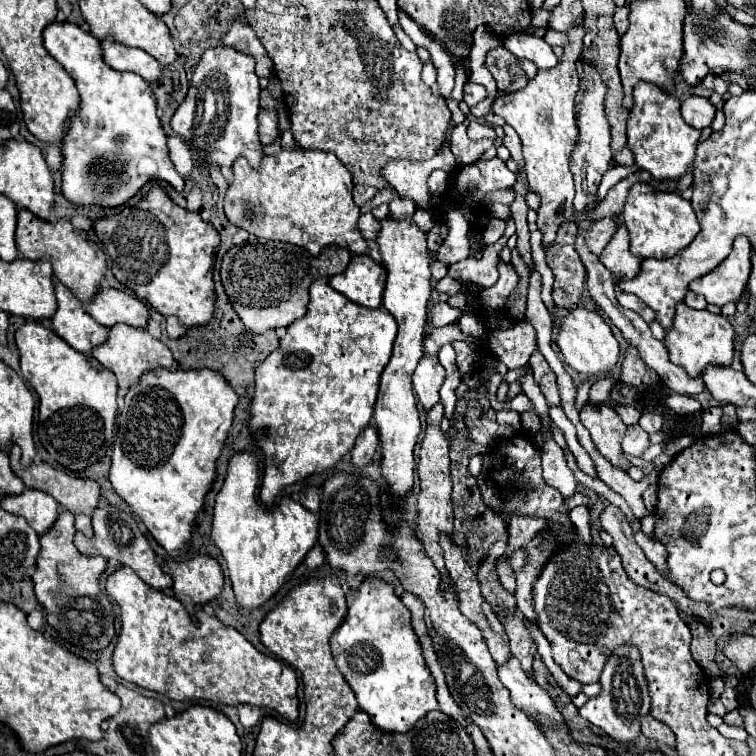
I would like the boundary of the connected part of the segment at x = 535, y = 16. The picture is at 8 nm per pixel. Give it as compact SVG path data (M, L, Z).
M543 7L532 10L531 25L534 28L545 27L548 23L550 12L545 11Z

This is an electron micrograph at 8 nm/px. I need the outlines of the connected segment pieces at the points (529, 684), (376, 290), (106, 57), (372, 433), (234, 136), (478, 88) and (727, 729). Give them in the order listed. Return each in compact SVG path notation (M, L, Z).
M509 657L507 663L499 665L497 673L499 673L499 681L511 691L513 703L521 711L525 711L531 719L553 729L565 723L553 699L531 677L525 675L525 671L521 669L515 657Z
M353 255L349 267L329 279L331 287L353 303L377 309L381 307L385 289L385 267L369 255Z
M113 37L101 39L101 53L103 61L117 71L133 71L139 77L143 77L147 83L157 81L161 77L161 63L155 61L149 53L137 49L137 47L125 47L123 43L117 43Z
M367 425L365 431L361 431L361 435L355 441L355 447L351 451L351 461L355 467L365 467L373 461L375 451L379 445L379 437L377 437L377 427L375 425Z
M235 47L207 49L195 67L187 97L171 119L171 127L189 141L193 151L199 151L205 163L231 167L231 163L243 155L249 165L257 169L263 157L257 133L259 91L259 77L255 75L255 59L251 55Z
M467 81L465 83L465 89L463 89L463 101L471 107L471 105L477 105L479 101L483 101L487 97L487 91L483 85L477 85L473 81Z
M725 723L719 725L717 727L719 729L719 733L723 735L723 737L729 737L729 739L737 739L737 741L745 741L749 735L741 729L741 727L731 727L731 725L727 725Z

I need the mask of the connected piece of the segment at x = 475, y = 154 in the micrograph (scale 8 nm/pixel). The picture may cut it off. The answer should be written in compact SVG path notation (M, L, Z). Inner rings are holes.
M455 125L453 133L451 133L451 151L457 159L459 165L471 165L479 159L479 155L491 147L493 141L491 139L483 139L483 141L471 141L467 137L467 127L465 125Z

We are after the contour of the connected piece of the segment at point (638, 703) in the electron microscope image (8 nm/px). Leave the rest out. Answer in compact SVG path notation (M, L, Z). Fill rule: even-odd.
M625 643L625 647L617 647L617 651L609 655L599 683L601 683L601 693L589 699L579 709L581 717L601 727L607 735L611 735L619 743L633 741L637 735L641 735L641 719L649 713L649 707L651 707L647 679L643 675L641 653L637 651L637 647L631 643Z

